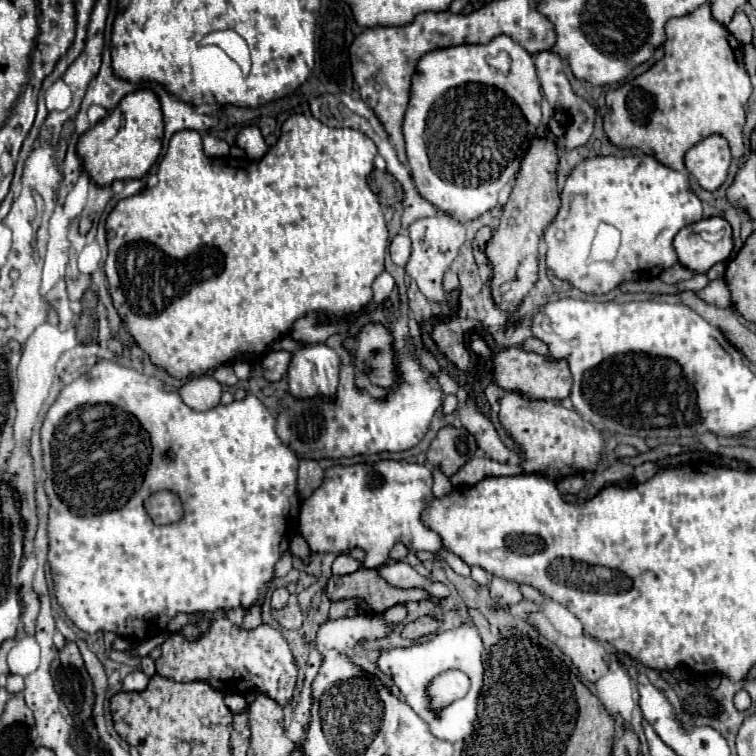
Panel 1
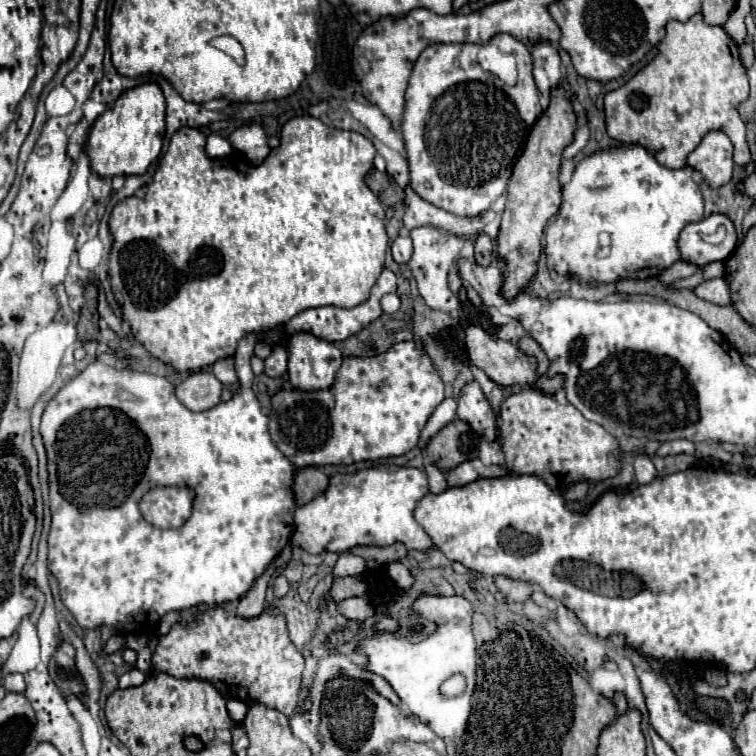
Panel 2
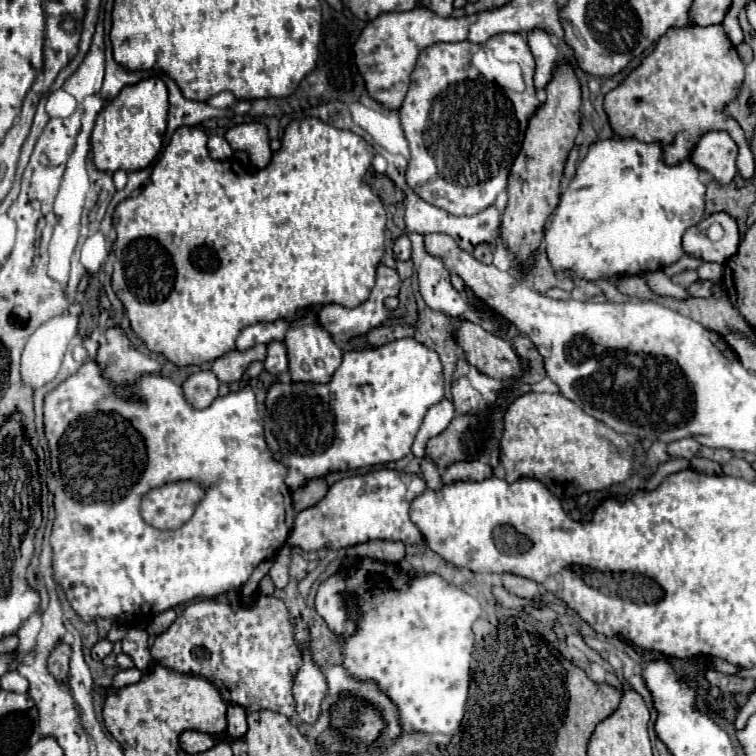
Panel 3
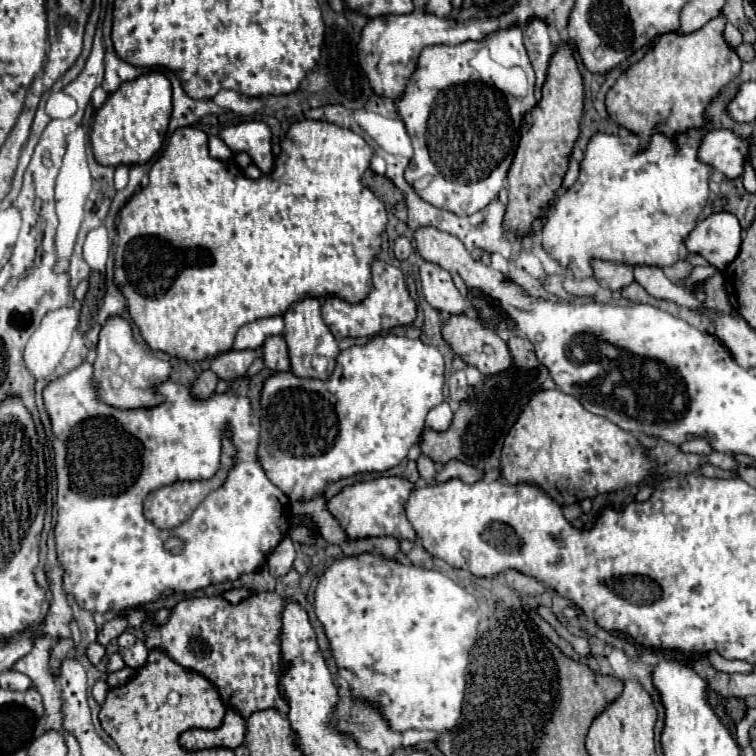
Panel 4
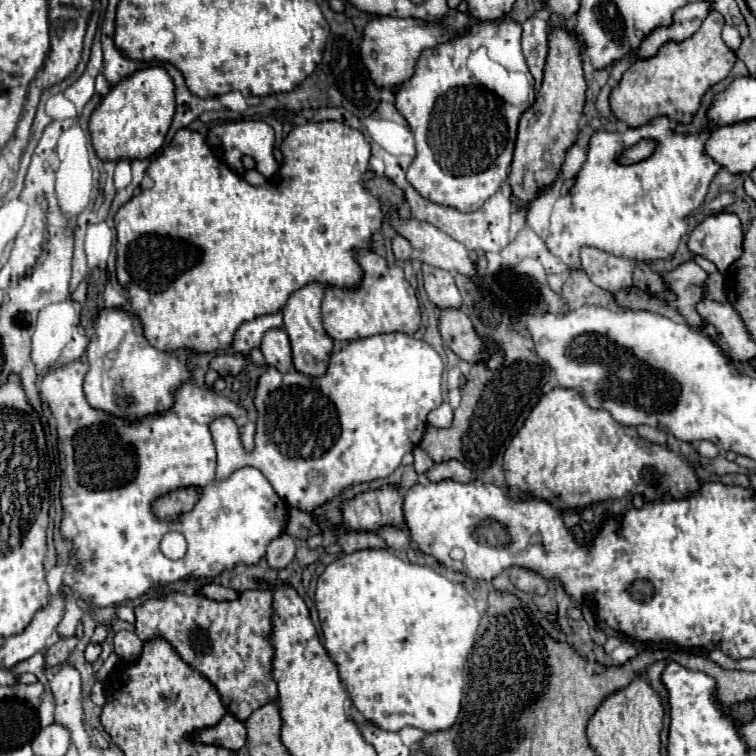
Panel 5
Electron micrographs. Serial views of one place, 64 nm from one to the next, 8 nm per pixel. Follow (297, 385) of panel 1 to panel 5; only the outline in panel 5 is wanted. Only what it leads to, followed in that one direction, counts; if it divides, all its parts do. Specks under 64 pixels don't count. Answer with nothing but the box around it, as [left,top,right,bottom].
[282,282,332,376]

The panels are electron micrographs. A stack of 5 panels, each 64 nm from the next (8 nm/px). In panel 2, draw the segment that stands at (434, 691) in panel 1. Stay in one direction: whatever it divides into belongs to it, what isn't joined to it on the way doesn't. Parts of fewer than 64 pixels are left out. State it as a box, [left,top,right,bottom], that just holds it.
[442,676,464,696]

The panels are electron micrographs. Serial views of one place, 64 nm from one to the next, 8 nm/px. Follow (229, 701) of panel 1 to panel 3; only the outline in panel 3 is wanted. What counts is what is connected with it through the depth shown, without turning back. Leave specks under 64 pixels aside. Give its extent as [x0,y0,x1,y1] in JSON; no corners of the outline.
[222,704,248,742]

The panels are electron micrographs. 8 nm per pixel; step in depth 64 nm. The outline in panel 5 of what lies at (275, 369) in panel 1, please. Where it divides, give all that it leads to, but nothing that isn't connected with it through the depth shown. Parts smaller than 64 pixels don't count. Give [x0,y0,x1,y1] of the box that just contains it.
[260,328,292,372]

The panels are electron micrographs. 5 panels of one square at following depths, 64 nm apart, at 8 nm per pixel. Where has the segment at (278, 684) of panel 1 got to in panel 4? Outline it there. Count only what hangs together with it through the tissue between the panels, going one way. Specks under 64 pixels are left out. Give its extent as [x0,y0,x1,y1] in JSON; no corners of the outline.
[142,592,288,718]

